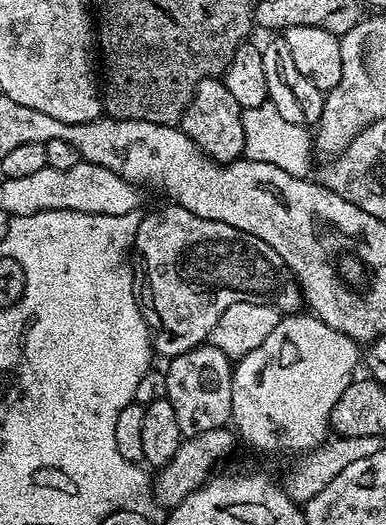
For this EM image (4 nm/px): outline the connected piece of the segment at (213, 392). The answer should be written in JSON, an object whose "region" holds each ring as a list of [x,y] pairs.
{"region":[[[200,345],[174,356],[165,367],[168,391],[166,398],[177,412],[177,425],[181,425],[184,437],[197,433],[209,433],[209,429],[221,429],[232,422],[233,370],[232,360],[221,349]]]}

